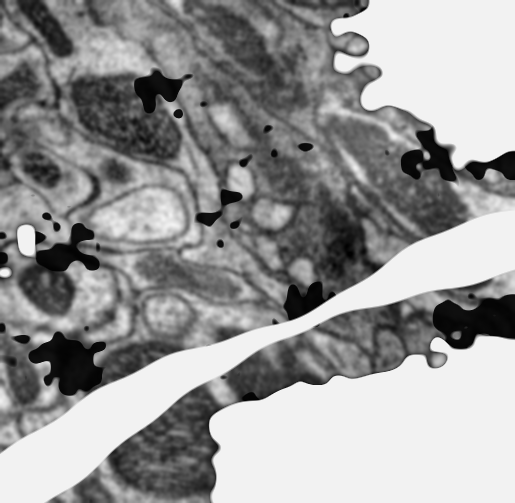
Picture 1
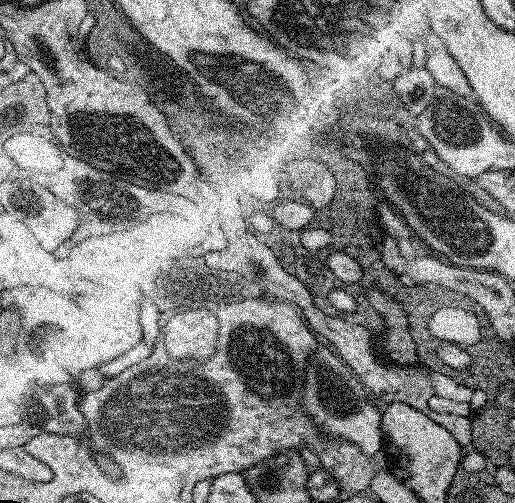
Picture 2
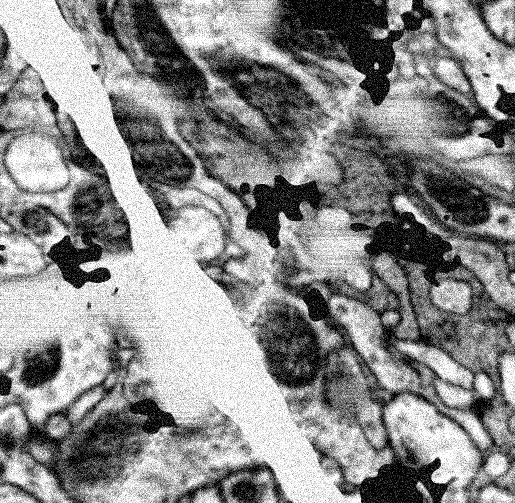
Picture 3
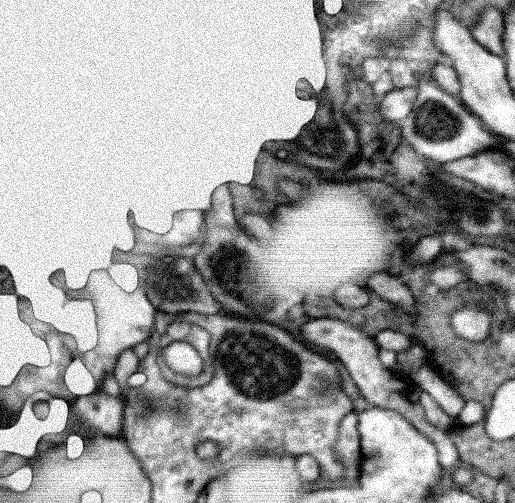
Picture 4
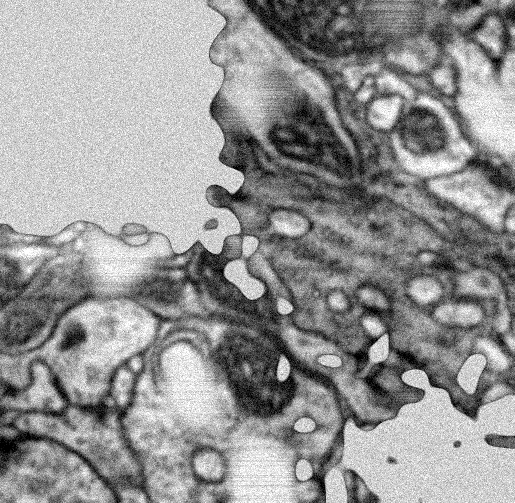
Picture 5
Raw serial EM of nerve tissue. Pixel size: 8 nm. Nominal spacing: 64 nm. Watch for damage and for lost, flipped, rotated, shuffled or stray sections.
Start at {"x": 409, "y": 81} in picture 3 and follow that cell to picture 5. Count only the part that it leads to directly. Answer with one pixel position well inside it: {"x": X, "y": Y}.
{"x": 385, "y": 111}

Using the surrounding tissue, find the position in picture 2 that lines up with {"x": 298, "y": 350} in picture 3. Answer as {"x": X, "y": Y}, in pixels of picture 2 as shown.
{"x": 274, "y": 368}

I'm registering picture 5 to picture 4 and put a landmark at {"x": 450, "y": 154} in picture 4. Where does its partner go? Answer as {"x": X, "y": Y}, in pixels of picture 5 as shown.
{"x": 440, "y": 169}

